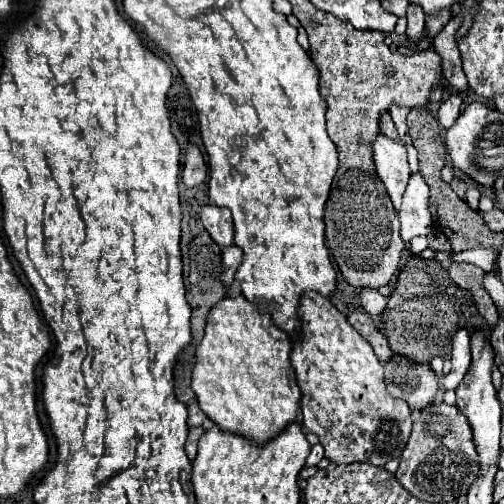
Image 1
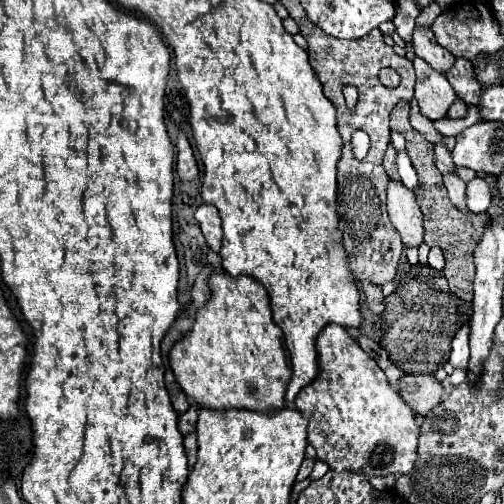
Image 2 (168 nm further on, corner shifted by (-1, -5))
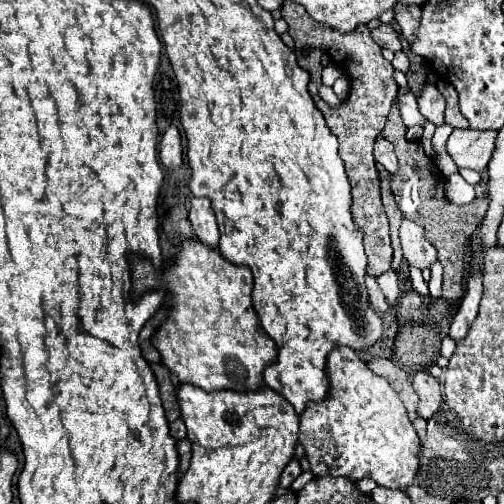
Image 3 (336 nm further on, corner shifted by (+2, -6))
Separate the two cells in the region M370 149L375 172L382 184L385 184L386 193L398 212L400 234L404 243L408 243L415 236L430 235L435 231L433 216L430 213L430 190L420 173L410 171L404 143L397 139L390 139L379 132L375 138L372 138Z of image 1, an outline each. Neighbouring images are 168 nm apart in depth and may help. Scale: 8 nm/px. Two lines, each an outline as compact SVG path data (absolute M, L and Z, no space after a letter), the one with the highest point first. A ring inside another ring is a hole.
M380 132L372 138L370 149L375 172L382 184L385 184L386 193L399 212L403 194L412 175L407 163L407 149L402 141L390 139Z
M418 172L412 173L409 178L398 218L404 243L412 237L428 236L435 231L430 213L430 190Z

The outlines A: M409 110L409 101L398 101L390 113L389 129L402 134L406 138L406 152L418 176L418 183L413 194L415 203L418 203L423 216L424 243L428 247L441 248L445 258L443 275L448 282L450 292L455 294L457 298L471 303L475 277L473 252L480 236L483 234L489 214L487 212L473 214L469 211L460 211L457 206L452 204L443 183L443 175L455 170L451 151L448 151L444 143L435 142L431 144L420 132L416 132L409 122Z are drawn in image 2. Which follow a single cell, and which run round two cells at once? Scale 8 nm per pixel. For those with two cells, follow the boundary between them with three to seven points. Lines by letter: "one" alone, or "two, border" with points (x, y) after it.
A: two, border (433, 144), (434, 165), (442, 175)

